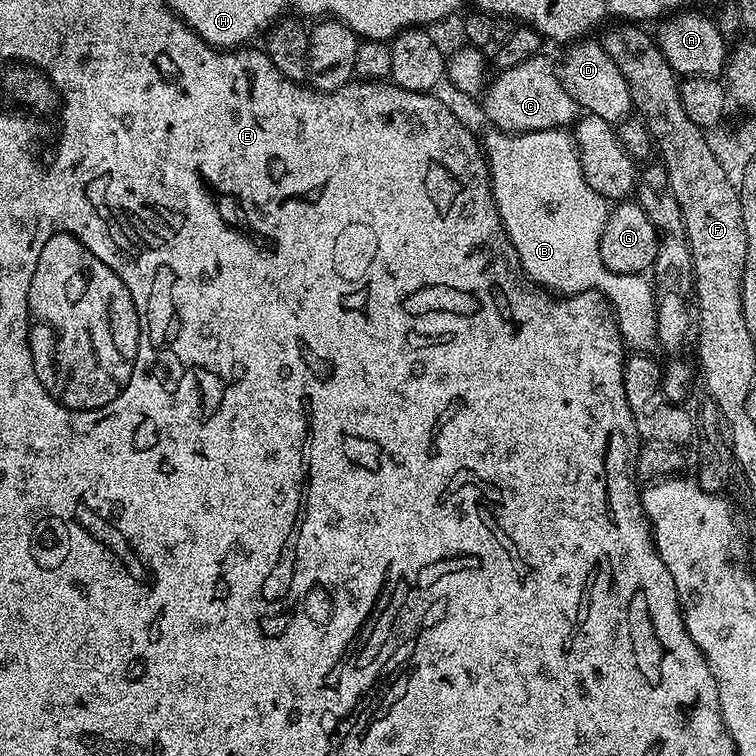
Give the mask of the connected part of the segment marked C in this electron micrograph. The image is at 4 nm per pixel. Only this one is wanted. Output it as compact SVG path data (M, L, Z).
M546 54L530 57L528 61L497 71L495 75L492 85L484 92L484 112L492 126L499 131L515 134L551 128L564 130L575 125L581 115L580 105L568 92L557 65L555 68Z

